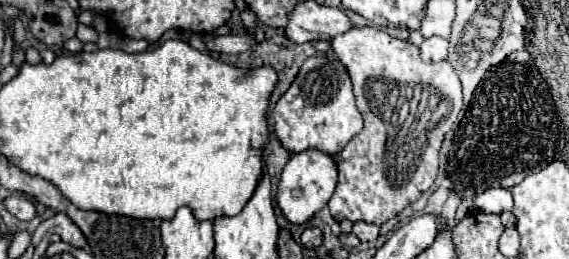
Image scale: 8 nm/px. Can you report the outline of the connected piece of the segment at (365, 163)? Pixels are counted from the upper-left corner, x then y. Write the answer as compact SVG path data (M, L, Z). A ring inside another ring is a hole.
M354 27L348 33L336 35L330 45L350 73L356 107L362 113L364 129L350 139L340 153L332 155L338 167L338 183L328 201L328 209L338 223L348 219L352 223L368 221L380 227L398 217L434 185L444 135L452 129L462 109L462 83L448 61L426 63L420 59L420 49L416 45L410 41L400 41L372 27Z

